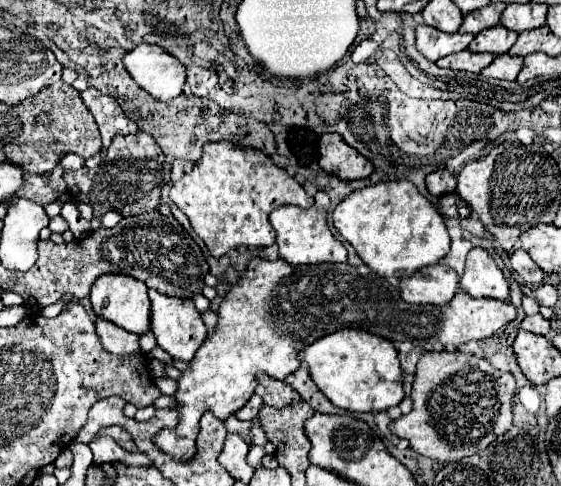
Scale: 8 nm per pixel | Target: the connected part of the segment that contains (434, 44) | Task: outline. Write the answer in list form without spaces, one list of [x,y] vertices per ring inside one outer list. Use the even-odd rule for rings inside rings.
[[[418,25],[416,31],[416,49],[428,59],[436,61],[440,57],[446,57],[450,53],[458,53],[468,49],[474,35],[460,35],[460,33],[444,33],[430,25]]]

